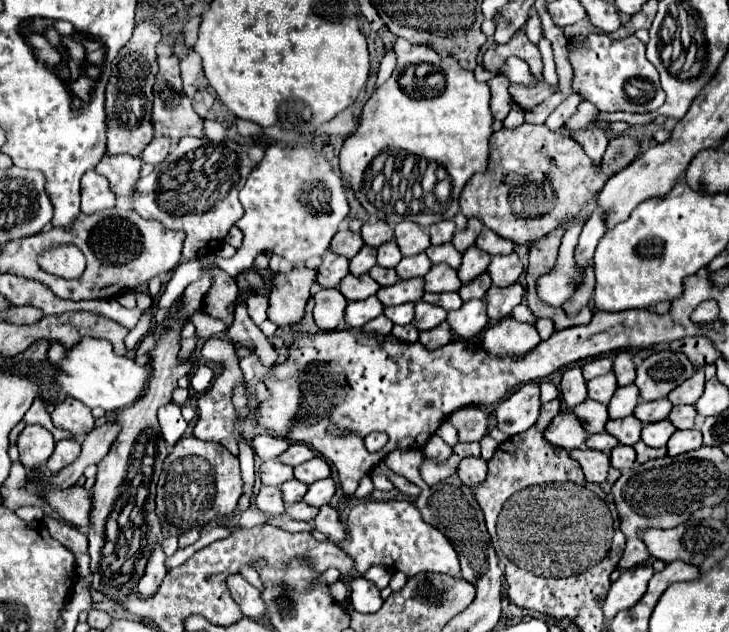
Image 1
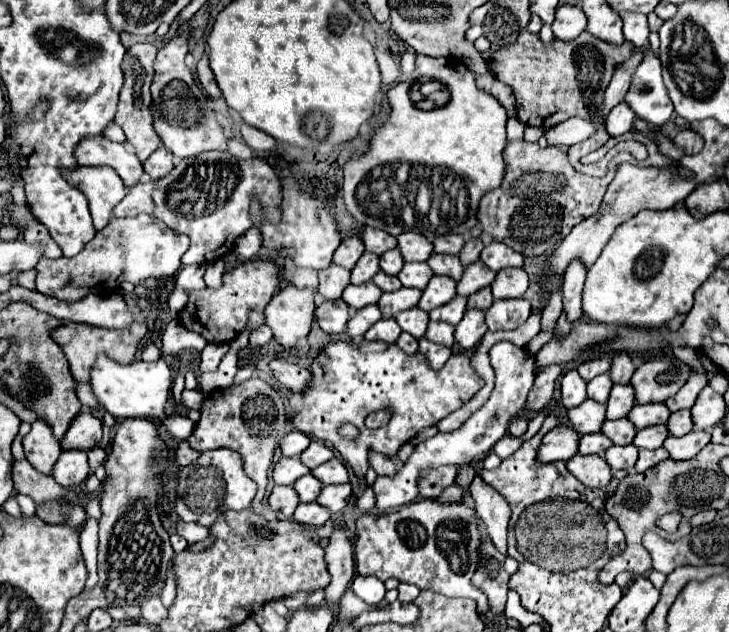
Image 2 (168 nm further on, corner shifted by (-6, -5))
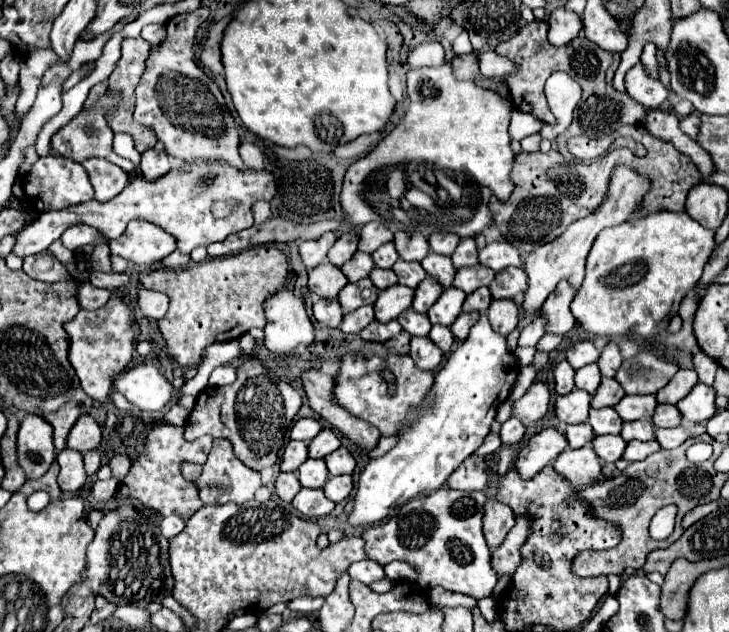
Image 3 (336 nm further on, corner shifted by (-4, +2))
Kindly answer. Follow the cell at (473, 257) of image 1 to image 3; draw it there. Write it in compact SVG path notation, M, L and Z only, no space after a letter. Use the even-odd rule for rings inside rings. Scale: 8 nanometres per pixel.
M477 264L477 266L471 266L471 268L457 270L453 286L459 288L459 290L463 290L465 294L471 294L471 292L475 292L481 286L489 286L493 282L493 278L495 278L493 270Z

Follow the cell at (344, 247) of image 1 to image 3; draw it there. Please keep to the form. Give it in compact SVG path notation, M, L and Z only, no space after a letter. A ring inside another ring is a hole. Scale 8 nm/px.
M343 232L337 238L337 242L333 244L333 248L329 250L329 254L327 254L329 262L337 268L343 266L357 252L357 242L359 242L359 238L353 232Z

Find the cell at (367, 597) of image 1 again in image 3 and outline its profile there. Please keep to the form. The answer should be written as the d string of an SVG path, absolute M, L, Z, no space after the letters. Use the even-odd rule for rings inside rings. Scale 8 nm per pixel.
M361 560L361 562L353 562L347 570L347 574L363 584L371 584L375 580L381 580L385 574L383 574L383 568L373 562L373 560Z

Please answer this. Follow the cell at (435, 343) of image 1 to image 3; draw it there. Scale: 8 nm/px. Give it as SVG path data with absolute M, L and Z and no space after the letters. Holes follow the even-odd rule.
M411 338L409 356L421 370L427 370L427 372L437 370L443 360L443 352L429 338Z

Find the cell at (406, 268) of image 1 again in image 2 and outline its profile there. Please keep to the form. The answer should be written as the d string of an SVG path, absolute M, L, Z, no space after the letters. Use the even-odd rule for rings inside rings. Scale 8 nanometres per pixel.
M405 263L397 277L403 283L403 287L425 289L429 279L433 277L433 273L431 273L431 267L427 263Z

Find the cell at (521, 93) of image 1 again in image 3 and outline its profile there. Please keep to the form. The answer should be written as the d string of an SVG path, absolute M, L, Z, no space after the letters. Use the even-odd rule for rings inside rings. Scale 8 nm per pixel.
M531 22L523 30L519 30L517 36L499 44L495 48L495 52L521 66L507 80L507 86L509 86L515 108L521 110L521 112L529 112L529 114L533 114L535 118L539 118L547 124L553 124L555 120L553 120L553 114L551 114L551 110L547 106L547 100L545 100L545 94L543 94L545 80L553 72L561 70L561 72L567 72L573 80L577 80L581 84L583 106L575 108L571 126L555 138L555 142L559 146L559 152L563 154L565 160L573 160L573 156L567 152L567 146L565 146L571 136L589 136L589 138L599 140L599 138L605 138L605 136L613 134L615 130L619 130L625 124L645 122L647 110L639 102L633 102L633 98L629 98L629 94L613 88L613 74L615 74L615 70L619 66L619 60L621 60L619 54L605 52L599 46L593 46L593 42L589 42L583 34L577 36L571 44L555 48L547 40L547 24L545 22Z

